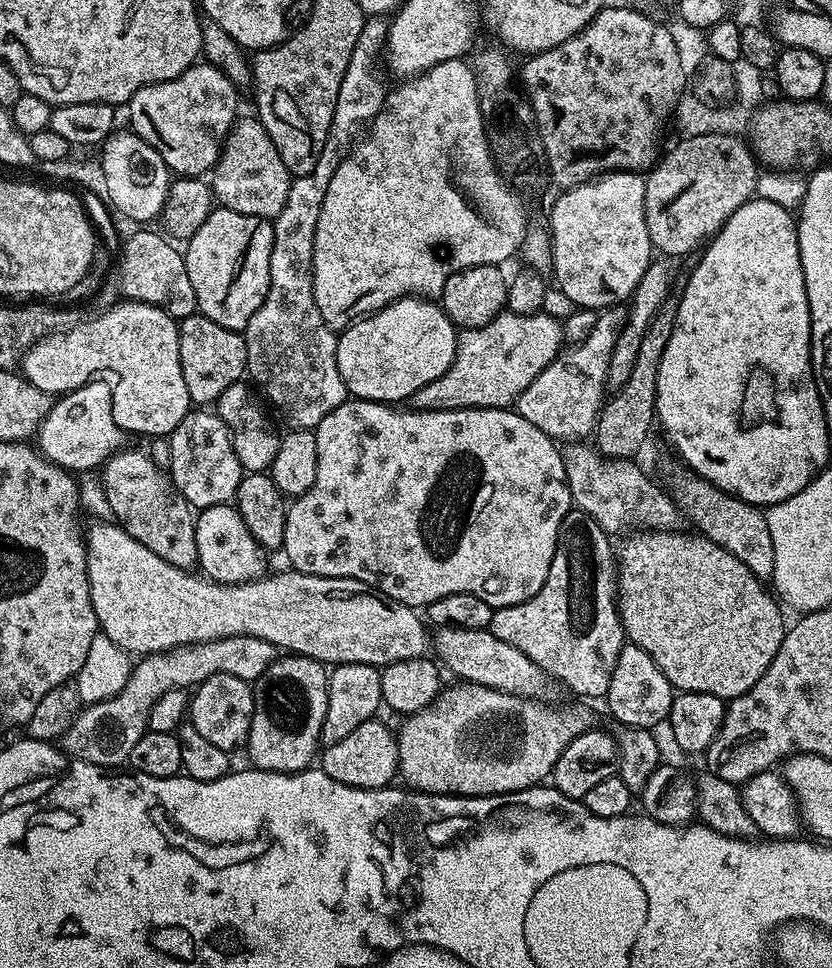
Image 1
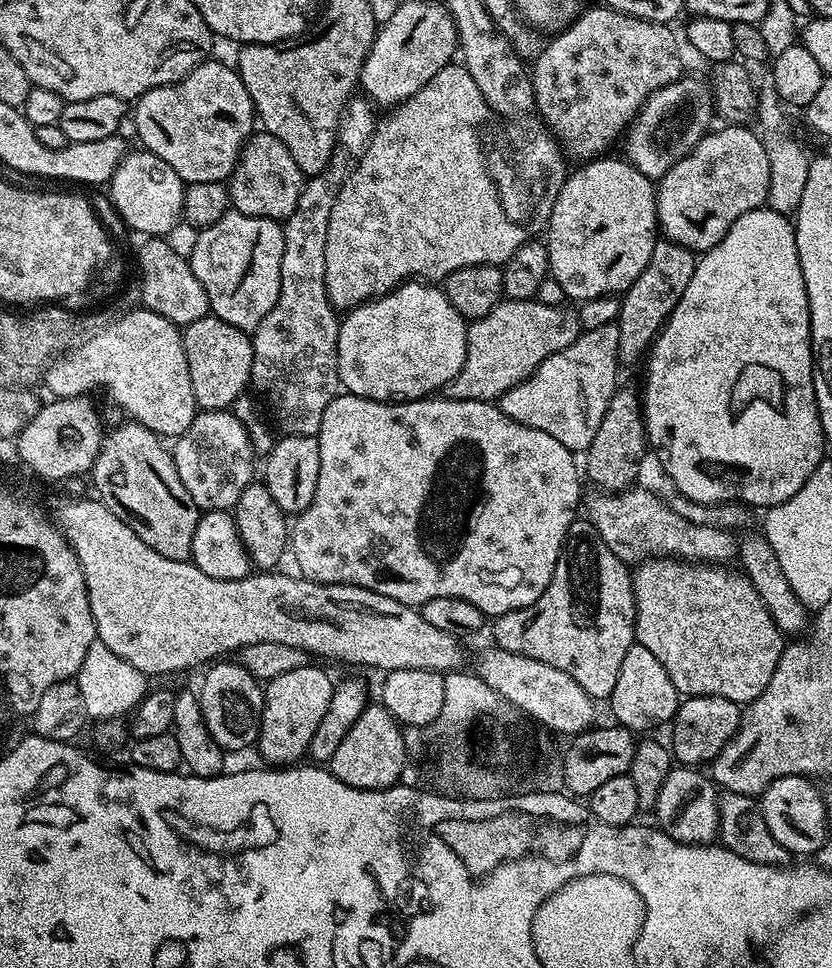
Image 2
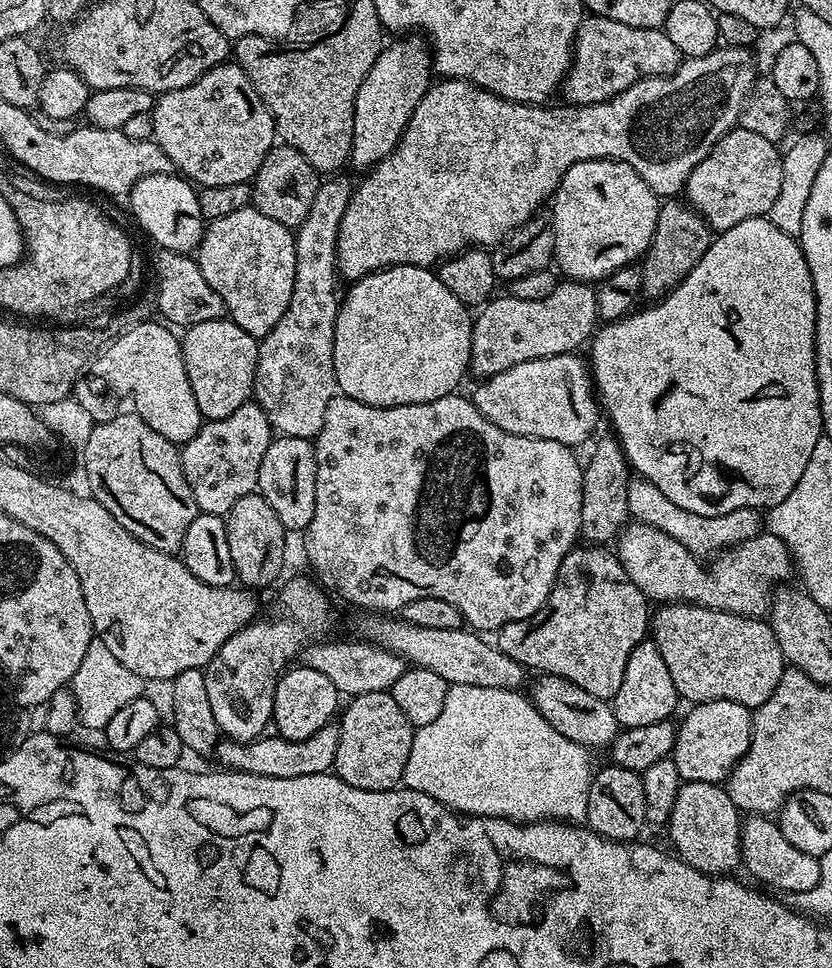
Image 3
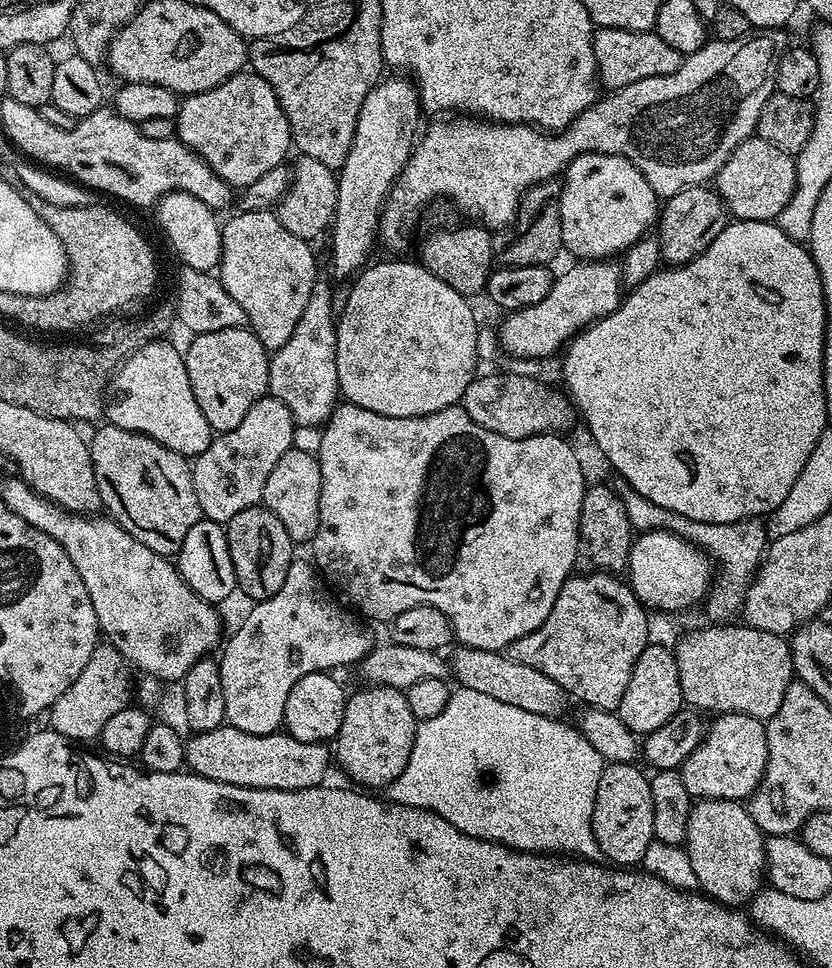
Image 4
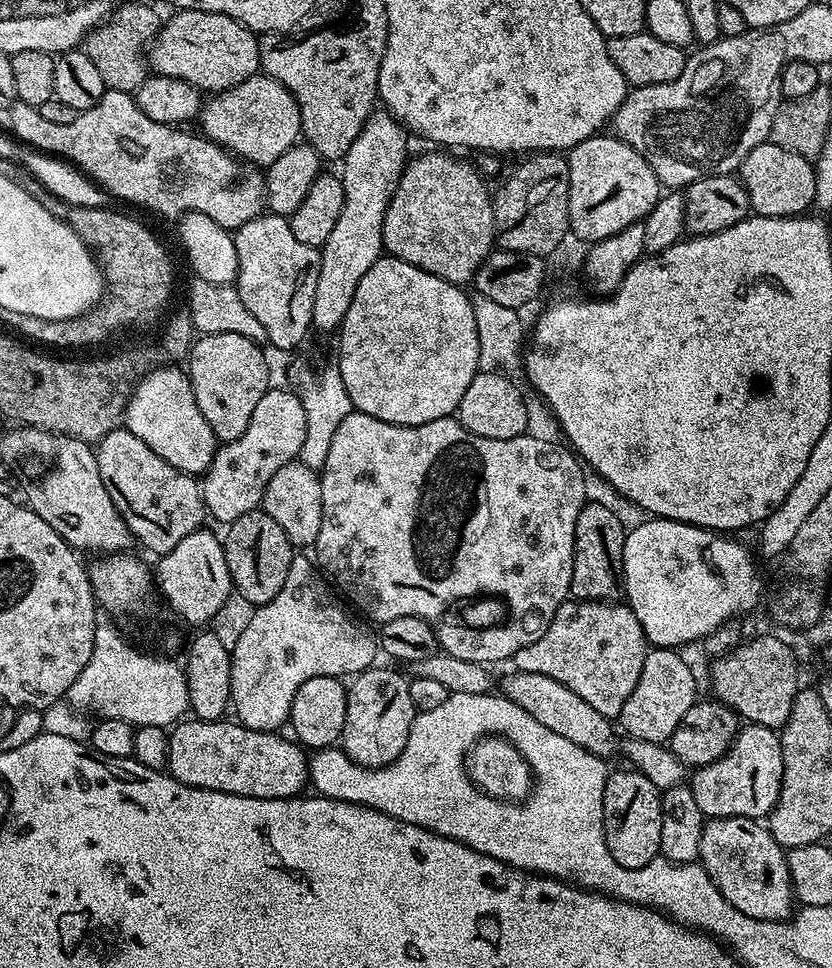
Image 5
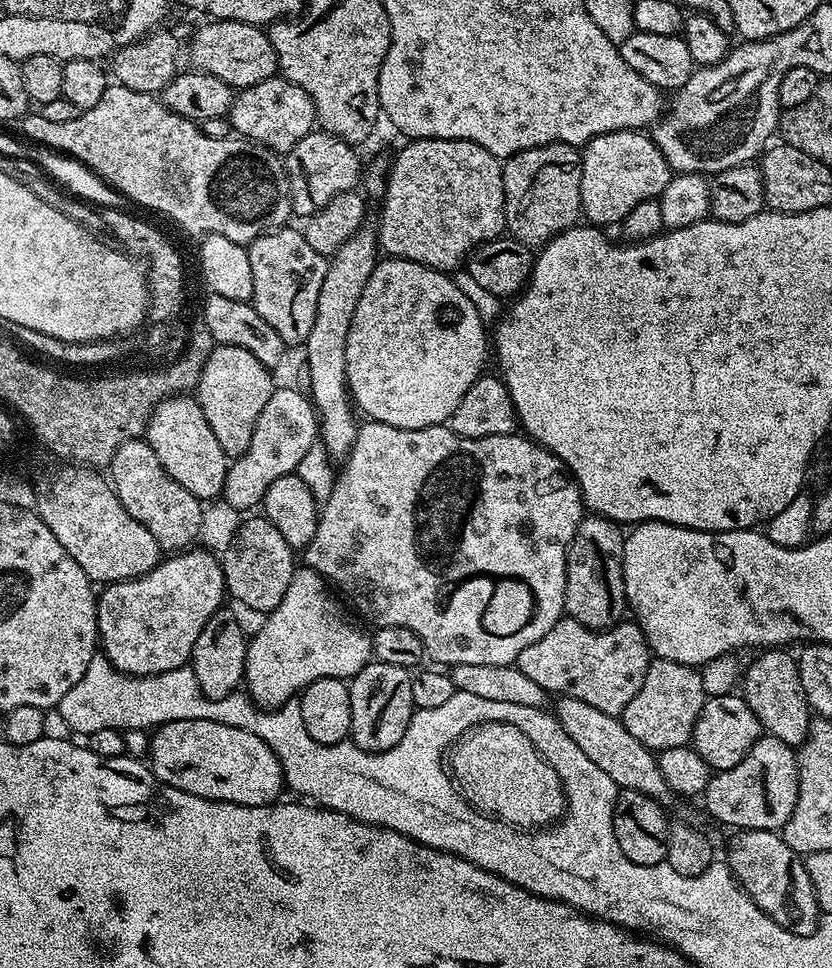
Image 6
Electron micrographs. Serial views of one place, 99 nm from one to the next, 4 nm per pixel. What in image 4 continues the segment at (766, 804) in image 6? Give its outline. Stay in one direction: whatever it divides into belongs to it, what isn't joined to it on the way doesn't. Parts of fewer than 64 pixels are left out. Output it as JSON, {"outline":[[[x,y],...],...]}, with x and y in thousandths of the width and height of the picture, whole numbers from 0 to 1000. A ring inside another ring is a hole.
{"outline":[[[868,736],[859,741],[857,748],[850,749],[846,763],[817,790],[815,796],[820,808],[825,812],[828,822],[844,826],[883,826],[898,827],[910,810],[918,805],[918,792],[923,786],[923,772],[921,771],[919,745],[898,740]]]}

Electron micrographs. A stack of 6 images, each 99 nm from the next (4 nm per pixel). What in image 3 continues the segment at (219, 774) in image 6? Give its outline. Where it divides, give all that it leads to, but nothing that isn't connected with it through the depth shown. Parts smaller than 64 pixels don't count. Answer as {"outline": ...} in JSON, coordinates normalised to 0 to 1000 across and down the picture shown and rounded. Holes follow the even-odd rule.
{"outline":[[[397,746],[387,750],[373,762],[367,764],[317,764],[309,762],[302,767],[285,767],[270,763],[260,770],[258,784],[264,784],[270,794],[285,798],[299,798],[306,802],[327,804],[361,804],[368,800],[387,800],[394,798],[404,788],[406,767],[409,765],[407,747]]]}

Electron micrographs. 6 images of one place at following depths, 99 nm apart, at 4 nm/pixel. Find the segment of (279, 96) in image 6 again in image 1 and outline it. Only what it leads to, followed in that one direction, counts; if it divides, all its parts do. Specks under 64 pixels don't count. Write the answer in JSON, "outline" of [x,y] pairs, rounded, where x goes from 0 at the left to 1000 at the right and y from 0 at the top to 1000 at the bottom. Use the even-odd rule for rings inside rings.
{"outline":[[[237,64],[219,76],[214,76],[214,81],[171,89],[154,104],[151,115],[159,123],[157,135],[190,155],[203,176],[216,184],[240,184],[258,174],[260,164],[264,162],[264,154],[269,152],[269,144],[286,123],[284,98],[286,98],[284,88],[256,66]]]}

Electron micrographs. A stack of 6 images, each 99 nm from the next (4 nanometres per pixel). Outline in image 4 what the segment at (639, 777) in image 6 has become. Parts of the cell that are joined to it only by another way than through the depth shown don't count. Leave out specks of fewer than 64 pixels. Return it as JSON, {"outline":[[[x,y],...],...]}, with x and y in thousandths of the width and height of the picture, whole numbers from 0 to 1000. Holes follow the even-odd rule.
{"outline":[[[561,667],[549,670],[541,678],[541,690],[553,711],[575,713],[575,717],[589,717],[589,721],[599,721],[599,725],[623,729],[637,738],[665,742],[674,739],[672,736],[678,731],[680,716],[673,712],[671,705],[666,705],[666,700],[656,700],[651,692],[642,692],[642,688],[627,688],[627,684],[618,684],[605,673],[590,674]]]}

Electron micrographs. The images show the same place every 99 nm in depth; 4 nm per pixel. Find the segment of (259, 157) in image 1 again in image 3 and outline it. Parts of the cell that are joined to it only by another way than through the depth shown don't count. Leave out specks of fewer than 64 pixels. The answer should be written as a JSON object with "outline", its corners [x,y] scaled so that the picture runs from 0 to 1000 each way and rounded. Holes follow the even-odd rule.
{"outline":[[[332,151],[320,159],[315,171],[300,187],[300,195],[303,194],[300,211],[315,221],[320,221],[320,225],[329,225],[329,229],[339,229],[346,236],[355,238],[368,225],[377,209],[377,200],[386,189],[386,183],[363,163],[358,155],[345,151]]]}

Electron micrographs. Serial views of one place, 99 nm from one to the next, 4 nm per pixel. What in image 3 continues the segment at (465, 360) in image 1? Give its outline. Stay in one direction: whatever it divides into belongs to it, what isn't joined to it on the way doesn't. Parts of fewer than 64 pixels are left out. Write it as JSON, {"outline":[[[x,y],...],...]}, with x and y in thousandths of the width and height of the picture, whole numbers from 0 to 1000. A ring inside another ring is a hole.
{"outline":[[[678,291],[650,310],[629,310],[613,304],[588,310],[567,333],[566,387],[585,390],[627,374],[688,366],[696,355],[706,356],[719,335],[716,301],[702,291]]]}

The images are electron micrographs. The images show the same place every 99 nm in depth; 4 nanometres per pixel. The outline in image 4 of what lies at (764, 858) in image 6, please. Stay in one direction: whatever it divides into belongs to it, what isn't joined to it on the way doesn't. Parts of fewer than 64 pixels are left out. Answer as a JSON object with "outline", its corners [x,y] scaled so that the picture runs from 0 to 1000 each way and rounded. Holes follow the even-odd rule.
{"outline":[[[838,825],[827,842],[821,875],[829,886],[838,914],[846,916],[845,920],[855,929],[871,936],[894,936],[889,934],[903,931],[921,909],[919,867],[893,830]]]}

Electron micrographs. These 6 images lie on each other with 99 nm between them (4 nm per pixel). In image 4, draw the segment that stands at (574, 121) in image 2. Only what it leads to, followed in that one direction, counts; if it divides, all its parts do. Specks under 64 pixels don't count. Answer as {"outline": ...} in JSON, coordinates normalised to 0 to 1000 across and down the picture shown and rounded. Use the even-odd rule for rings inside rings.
{"outline":[[[716,29],[712,35],[716,76],[722,88],[731,93],[751,91],[767,85],[774,79],[799,79],[810,76],[820,68],[822,58],[810,48],[796,43],[791,35],[782,33],[763,33],[762,31],[743,31],[742,29]]]}

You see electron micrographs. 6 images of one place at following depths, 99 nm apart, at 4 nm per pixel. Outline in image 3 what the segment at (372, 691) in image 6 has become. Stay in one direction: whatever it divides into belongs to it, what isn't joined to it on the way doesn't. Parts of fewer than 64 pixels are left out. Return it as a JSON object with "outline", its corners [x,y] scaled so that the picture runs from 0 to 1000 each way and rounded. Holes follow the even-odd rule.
{"outline":[[[470,714],[446,715],[422,720],[418,732],[407,741],[409,765],[401,790],[403,801],[421,812],[451,818],[468,818],[486,805],[488,787],[498,753],[494,746],[478,733]]]}

